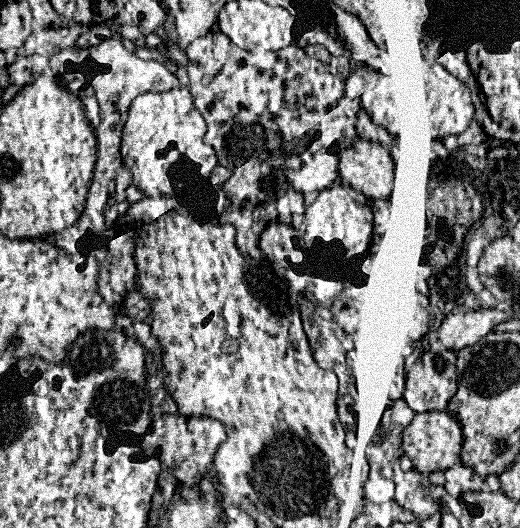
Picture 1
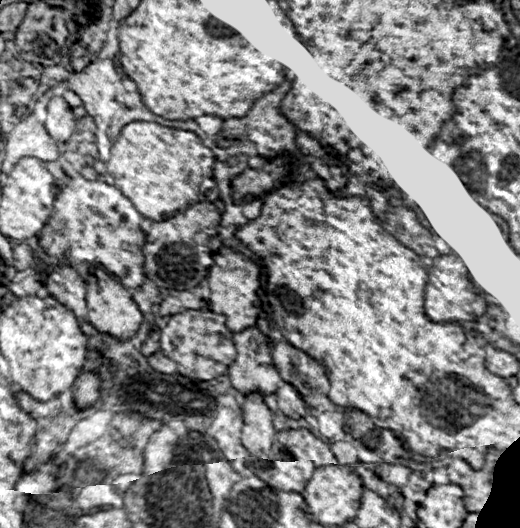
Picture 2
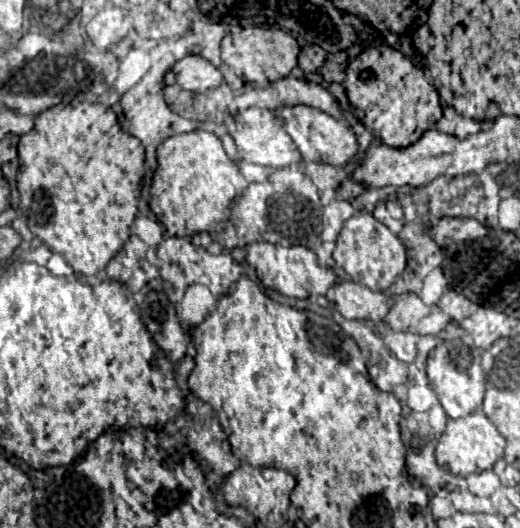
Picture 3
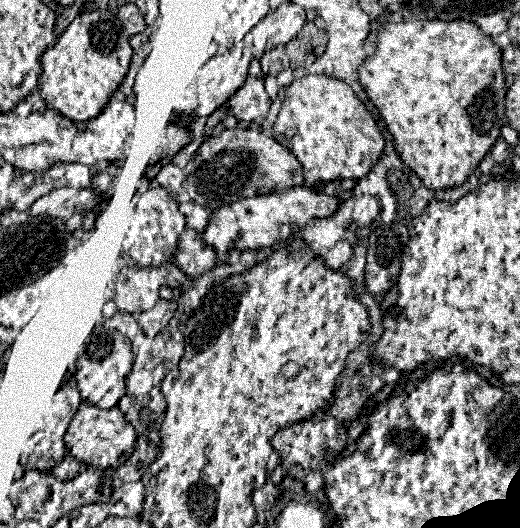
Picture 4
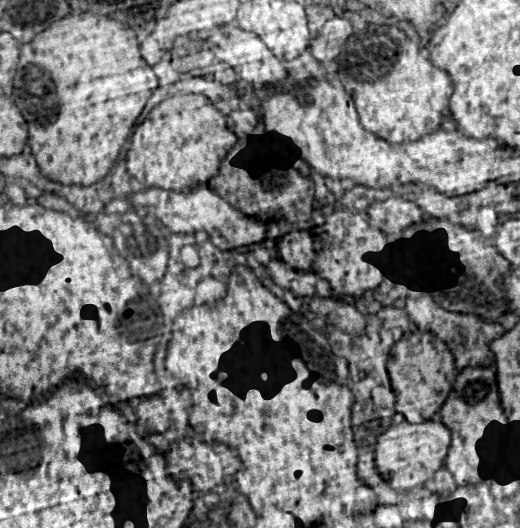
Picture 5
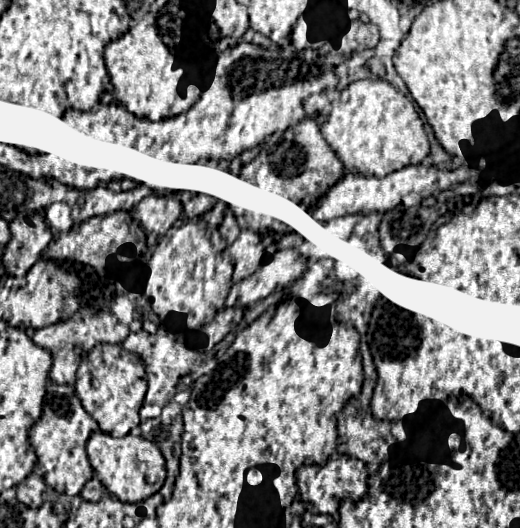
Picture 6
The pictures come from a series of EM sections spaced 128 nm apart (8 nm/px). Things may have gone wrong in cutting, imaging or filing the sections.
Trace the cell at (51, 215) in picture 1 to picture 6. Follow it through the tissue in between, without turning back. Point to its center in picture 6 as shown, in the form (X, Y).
(469, 64)

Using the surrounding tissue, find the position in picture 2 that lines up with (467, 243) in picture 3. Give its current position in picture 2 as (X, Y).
(169, 438)

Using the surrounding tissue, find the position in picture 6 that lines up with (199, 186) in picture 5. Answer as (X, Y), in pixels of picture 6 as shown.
(347, 174)

